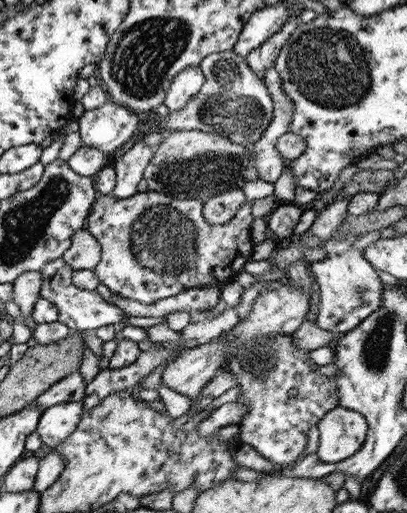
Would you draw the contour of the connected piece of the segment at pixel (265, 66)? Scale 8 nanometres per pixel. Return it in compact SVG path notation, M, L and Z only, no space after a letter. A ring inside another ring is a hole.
M297 16L289 18L276 34L273 34L266 42L263 42L259 47L246 55L246 62L252 67L259 79L264 79L266 71L274 65L282 45L285 45L289 36L292 35L300 23L300 18Z

